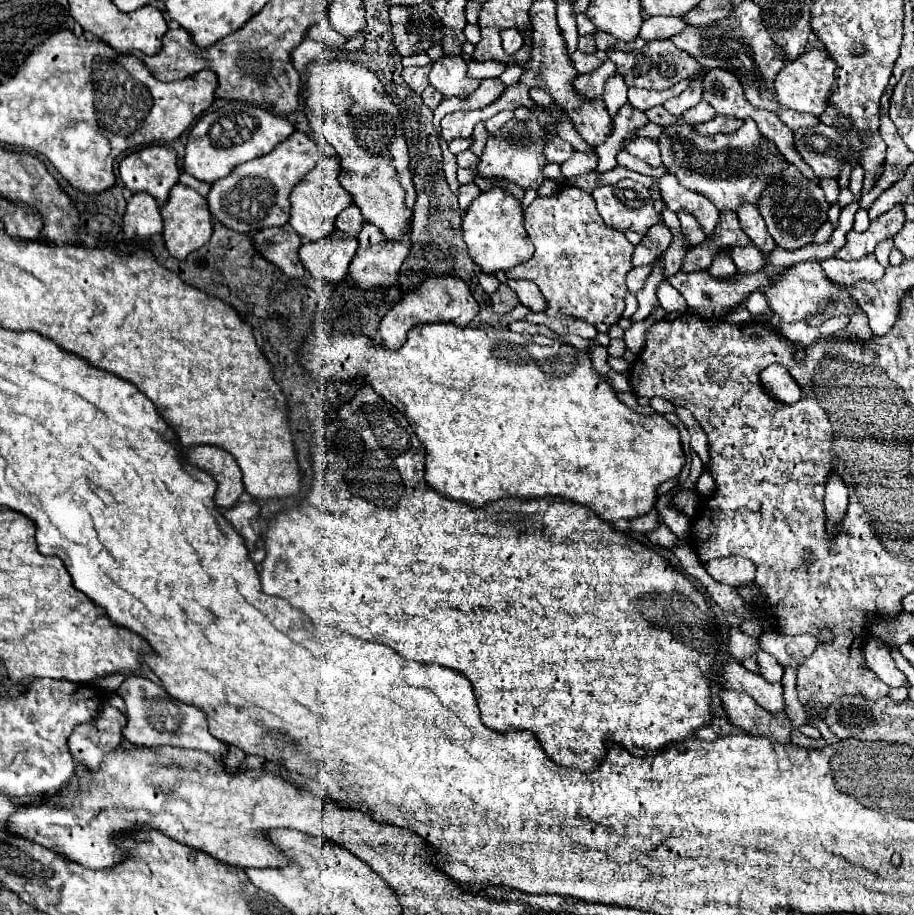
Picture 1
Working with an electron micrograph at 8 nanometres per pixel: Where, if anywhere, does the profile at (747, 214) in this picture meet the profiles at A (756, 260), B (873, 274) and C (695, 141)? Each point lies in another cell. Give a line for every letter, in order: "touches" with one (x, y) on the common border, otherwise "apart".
A: touches (757, 247)
B: apart
C: touches (744, 203)

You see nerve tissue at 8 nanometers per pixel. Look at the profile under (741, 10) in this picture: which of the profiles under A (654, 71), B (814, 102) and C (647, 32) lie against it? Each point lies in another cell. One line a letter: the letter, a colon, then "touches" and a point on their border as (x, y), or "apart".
A: touches (688, 52)
B: touches (774, 87)
C: touches (679, 32)

